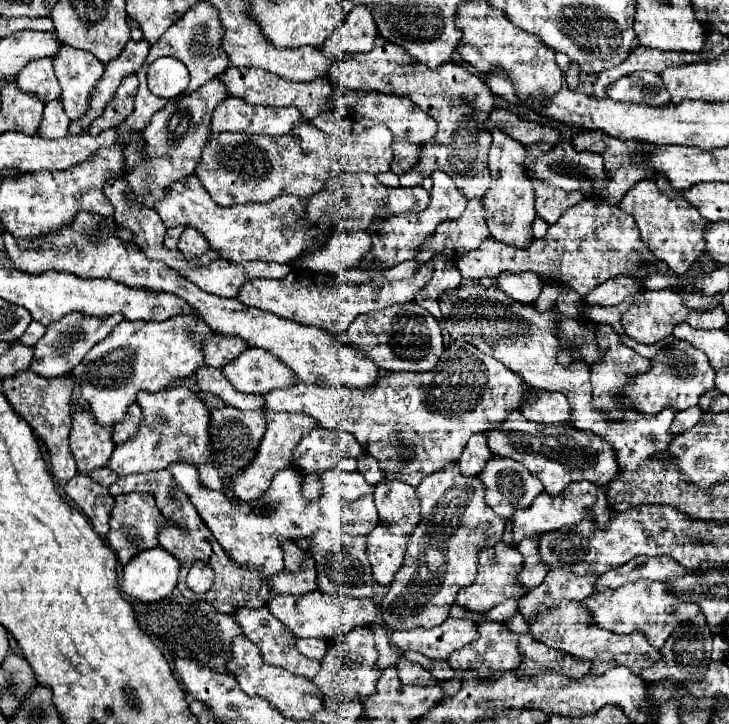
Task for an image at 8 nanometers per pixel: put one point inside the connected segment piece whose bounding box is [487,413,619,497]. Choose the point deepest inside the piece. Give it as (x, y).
(557, 454)

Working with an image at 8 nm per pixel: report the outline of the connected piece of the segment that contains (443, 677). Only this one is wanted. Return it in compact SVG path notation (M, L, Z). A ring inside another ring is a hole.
M405 651L403 656L409 659L409 661L419 663L423 669L427 669L439 681L449 681L449 679L457 677L457 673L451 669L451 665L447 661L433 661L433 659L427 659L425 655L415 651Z

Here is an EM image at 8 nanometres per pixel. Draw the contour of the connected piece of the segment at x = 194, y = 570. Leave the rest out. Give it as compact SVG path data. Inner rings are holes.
M193 563L187 575L187 585L193 593L205 593L207 587L213 585L213 569L205 563Z

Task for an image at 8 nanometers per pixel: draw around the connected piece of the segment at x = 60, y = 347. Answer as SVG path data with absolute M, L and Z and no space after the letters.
M71 313L63 319L49 323L45 335L35 345L35 359L31 363L31 371L39 373L41 377L57 377L67 375L73 367L81 363L81 359L91 351L93 345L97 345L101 339L105 339L113 327L123 321L123 315L109 315L109 317L93 317L93 315L79 315Z

